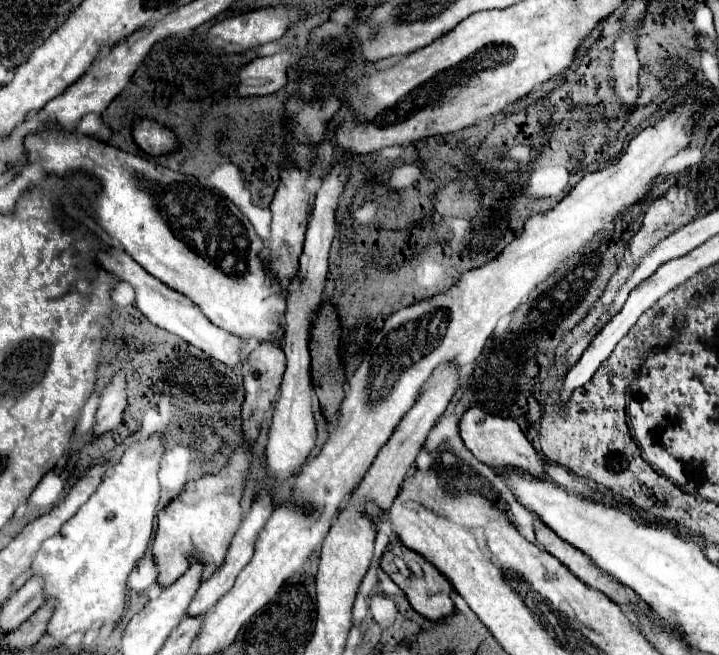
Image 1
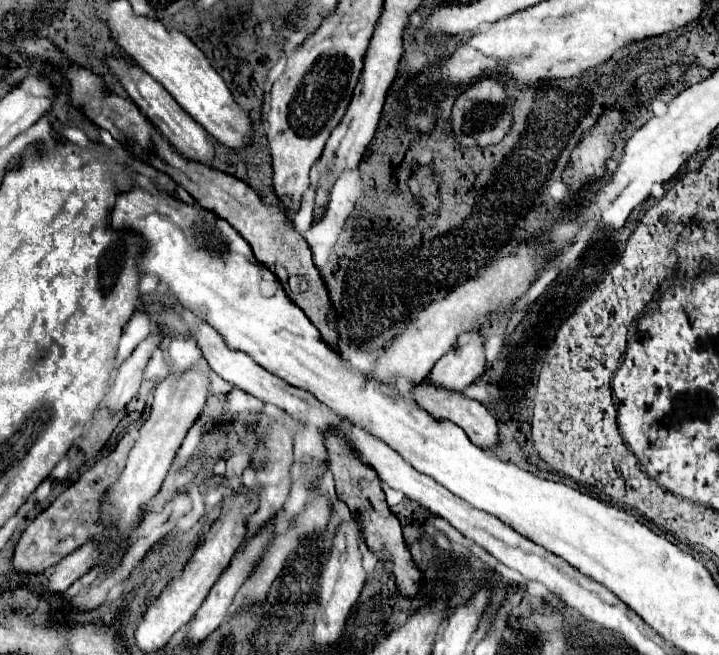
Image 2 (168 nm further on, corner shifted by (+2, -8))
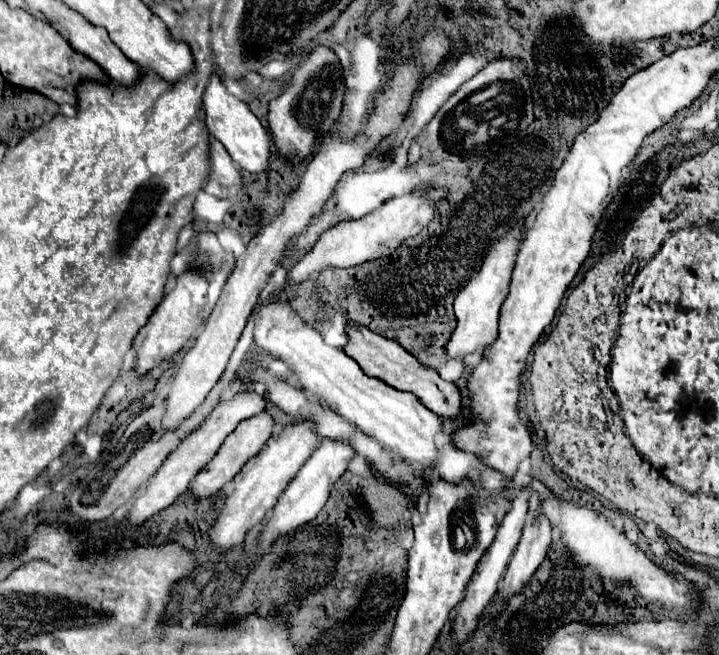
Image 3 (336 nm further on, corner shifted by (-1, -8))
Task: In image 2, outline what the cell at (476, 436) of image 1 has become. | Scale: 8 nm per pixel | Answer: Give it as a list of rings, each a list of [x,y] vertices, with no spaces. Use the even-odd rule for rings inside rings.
[[[428,382],[416,386],[414,388],[414,396],[416,396],[418,404],[428,414],[432,414],[436,420],[450,420],[456,426],[460,426],[476,446],[480,446],[484,450],[494,450],[500,444],[500,438],[498,438],[498,434],[500,434],[498,420],[480,402],[470,400],[464,394],[458,394],[458,392],[444,392],[444,390],[440,390],[440,388],[436,388],[436,386],[428,384]]]

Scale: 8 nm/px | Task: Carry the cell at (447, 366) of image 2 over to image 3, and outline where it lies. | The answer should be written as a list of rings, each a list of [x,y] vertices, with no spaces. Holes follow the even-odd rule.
[[[513,228],[507,236],[503,236],[503,240],[495,240],[497,244],[491,244],[491,252],[487,252],[487,256],[483,260],[483,268],[479,268],[479,272],[475,276],[471,276],[467,286],[463,286],[459,290],[459,294],[455,296],[453,308],[455,308],[457,328],[447,346],[449,358],[463,358],[465,354],[469,354],[473,350],[485,350],[485,346],[495,342],[499,310],[509,292],[509,280],[511,280],[511,272],[515,266],[515,258],[517,258],[521,240],[523,240],[521,228]]]

